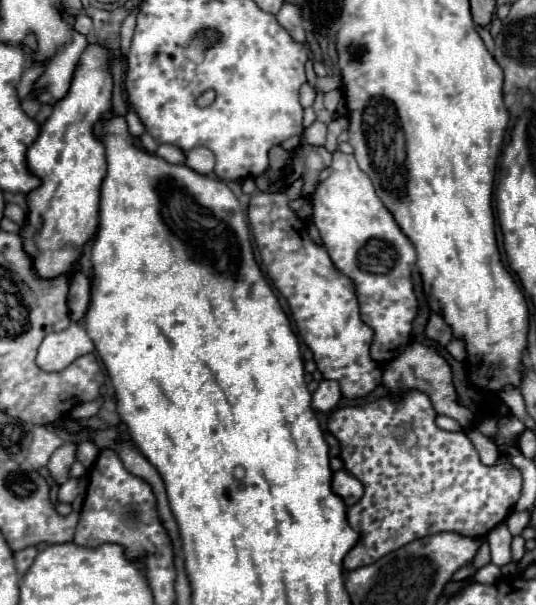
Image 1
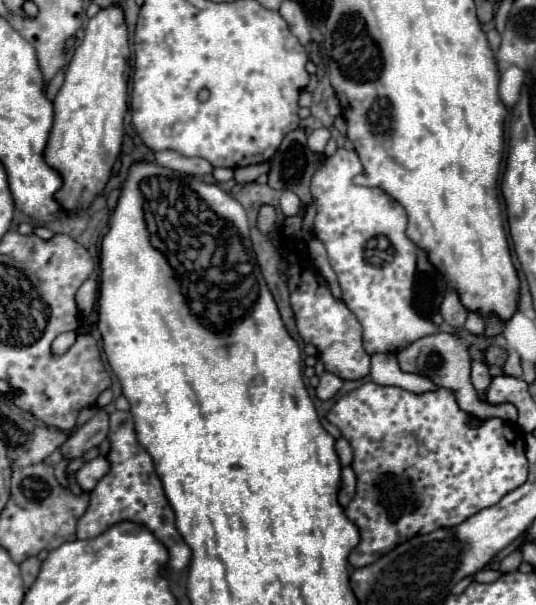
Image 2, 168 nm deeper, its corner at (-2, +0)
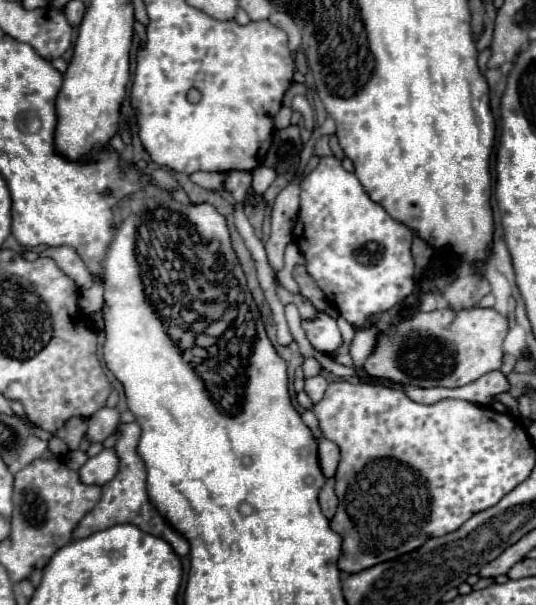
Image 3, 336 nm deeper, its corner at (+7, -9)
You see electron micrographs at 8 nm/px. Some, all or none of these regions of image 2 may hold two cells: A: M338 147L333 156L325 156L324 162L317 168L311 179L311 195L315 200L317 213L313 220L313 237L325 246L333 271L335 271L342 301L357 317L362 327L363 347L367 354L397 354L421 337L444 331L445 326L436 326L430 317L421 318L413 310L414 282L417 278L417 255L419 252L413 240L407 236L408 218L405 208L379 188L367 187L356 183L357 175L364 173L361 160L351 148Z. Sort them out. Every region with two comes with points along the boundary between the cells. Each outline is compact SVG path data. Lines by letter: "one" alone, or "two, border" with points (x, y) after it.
A: one

